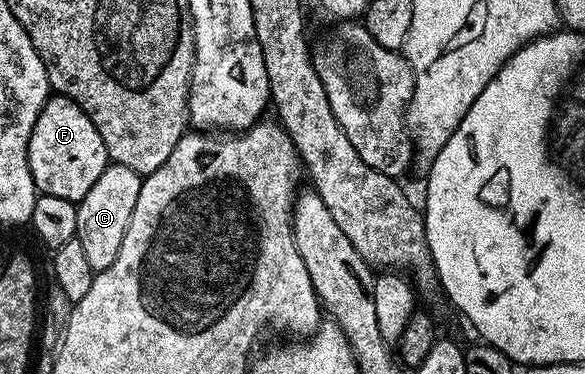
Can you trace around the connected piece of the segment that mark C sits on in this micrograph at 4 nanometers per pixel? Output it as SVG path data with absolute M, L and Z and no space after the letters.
M106 164L103 174L91 190L77 204L77 238L83 242L83 251L87 262L91 262L94 273L107 270L111 262L115 262L119 254L119 246L123 246L123 234L127 234L127 222L131 222L131 214L135 210L135 201L139 198L143 177L135 170L127 170L127 166Z

